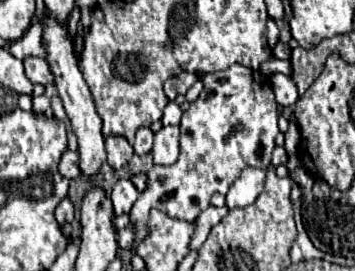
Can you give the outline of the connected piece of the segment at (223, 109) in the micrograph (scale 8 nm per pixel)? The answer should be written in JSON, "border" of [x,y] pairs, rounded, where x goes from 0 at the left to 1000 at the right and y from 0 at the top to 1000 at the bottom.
{"border":[[[656,240],[639,262],[611,262],[611,269],[577,277],[572,306],[577,306],[577,321],[572,321],[566,351],[532,387],[532,402],[515,417],[515,439],[510,439],[510,498],[521,498],[521,513],[510,528],[504,594],[493,594],[487,609],[437,609],[414,638],[414,697],[397,705],[386,749],[363,779],[363,815],[380,830],[375,926],[420,867],[414,815],[420,815],[425,771],[448,771],[487,808],[549,815],[555,793],[589,764],[594,720],[600,712],[634,720],[639,697],[662,675],[662,661],[679,646],[685,624],[696,624],[696,616],[752,624],[763,601],[763,565],[775,550],[775,506],[786,491],[780,373],[769,351],[763,299],[701,247]]]}

